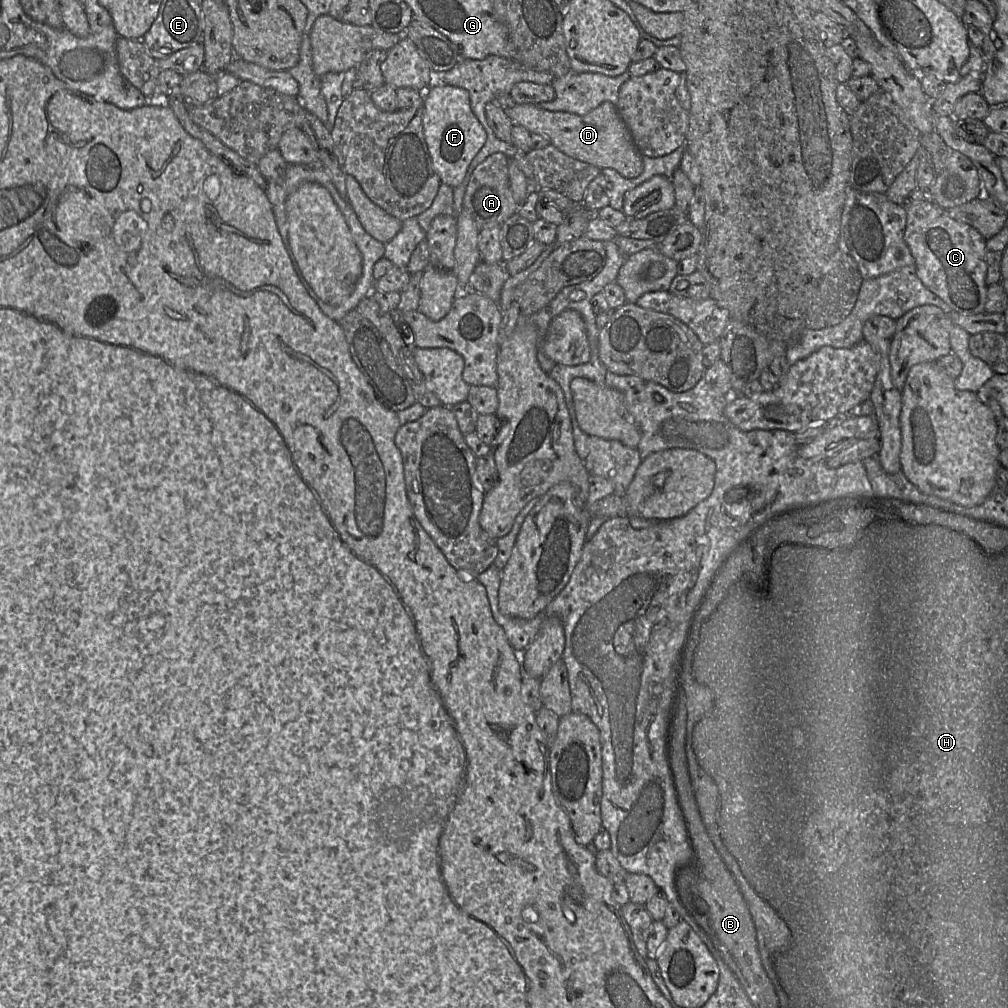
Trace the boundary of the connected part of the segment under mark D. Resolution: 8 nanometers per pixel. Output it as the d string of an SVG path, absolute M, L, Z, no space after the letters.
M609 101L601 103L585 115L545 110L529 103L517 104L504 111L514 125L525 127L531 134L545 136L550 144L573 159L600 169L612 168L628 179L636 178L643 172L643 155L635 145L616 105Z

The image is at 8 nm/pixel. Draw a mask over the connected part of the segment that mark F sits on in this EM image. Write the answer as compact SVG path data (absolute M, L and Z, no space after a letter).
M436 85L424 92L424 137L432 167L441 183L457 187L466 176L468 167L483 147L487 133L470 107L468 90L452 85Z

